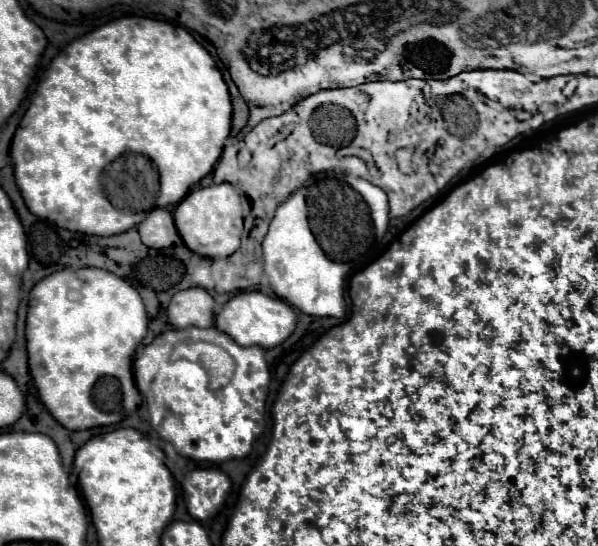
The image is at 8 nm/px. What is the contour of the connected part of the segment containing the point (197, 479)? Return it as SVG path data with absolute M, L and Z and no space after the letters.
M198 468L184 478L182 490L190 516L206 520L212 518L224 504L230 490L230 478L218 468Z

